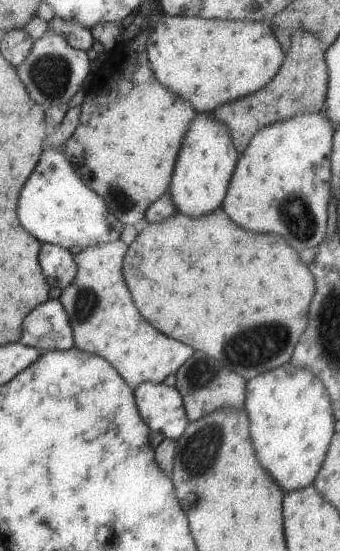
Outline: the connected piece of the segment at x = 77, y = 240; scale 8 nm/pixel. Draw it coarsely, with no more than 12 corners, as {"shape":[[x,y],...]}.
{"shape":[[47,149],[19,193],[17,221],[37,241],[85,249],[123,226]]}

